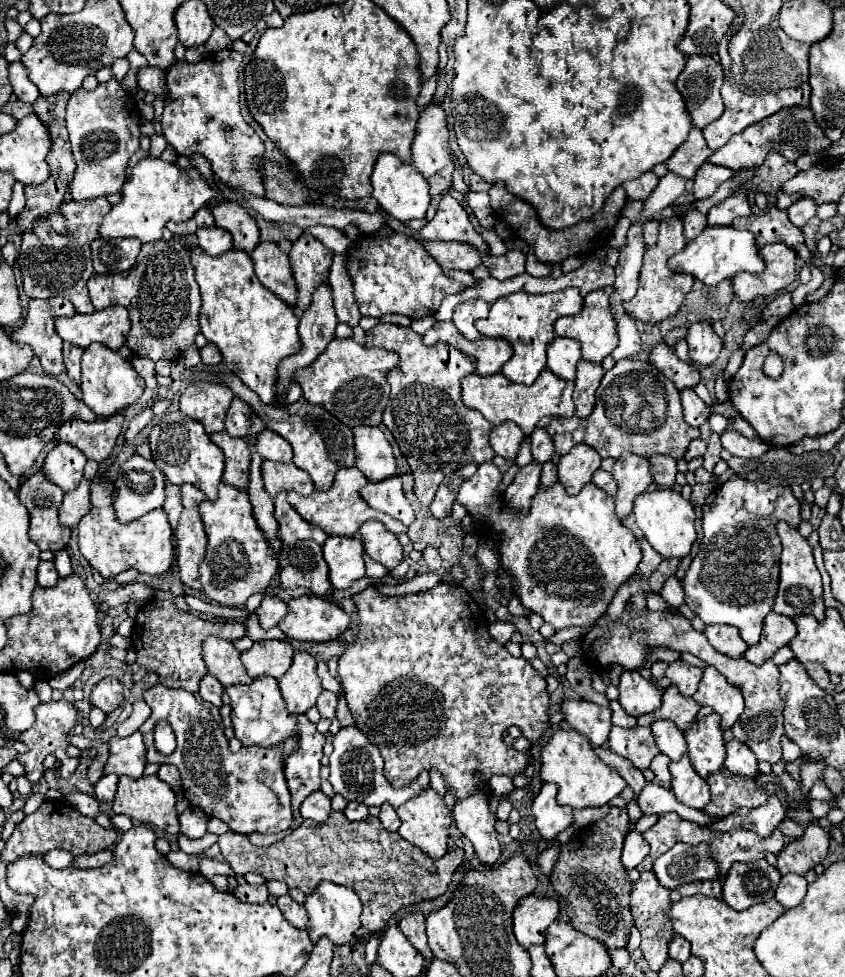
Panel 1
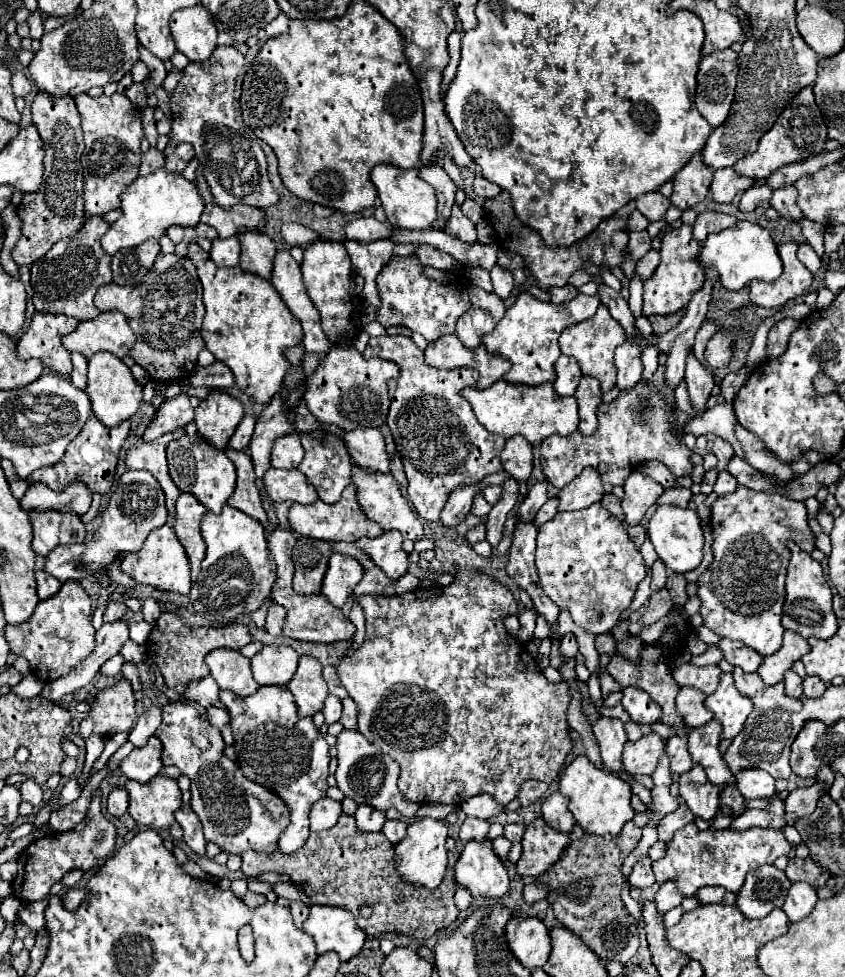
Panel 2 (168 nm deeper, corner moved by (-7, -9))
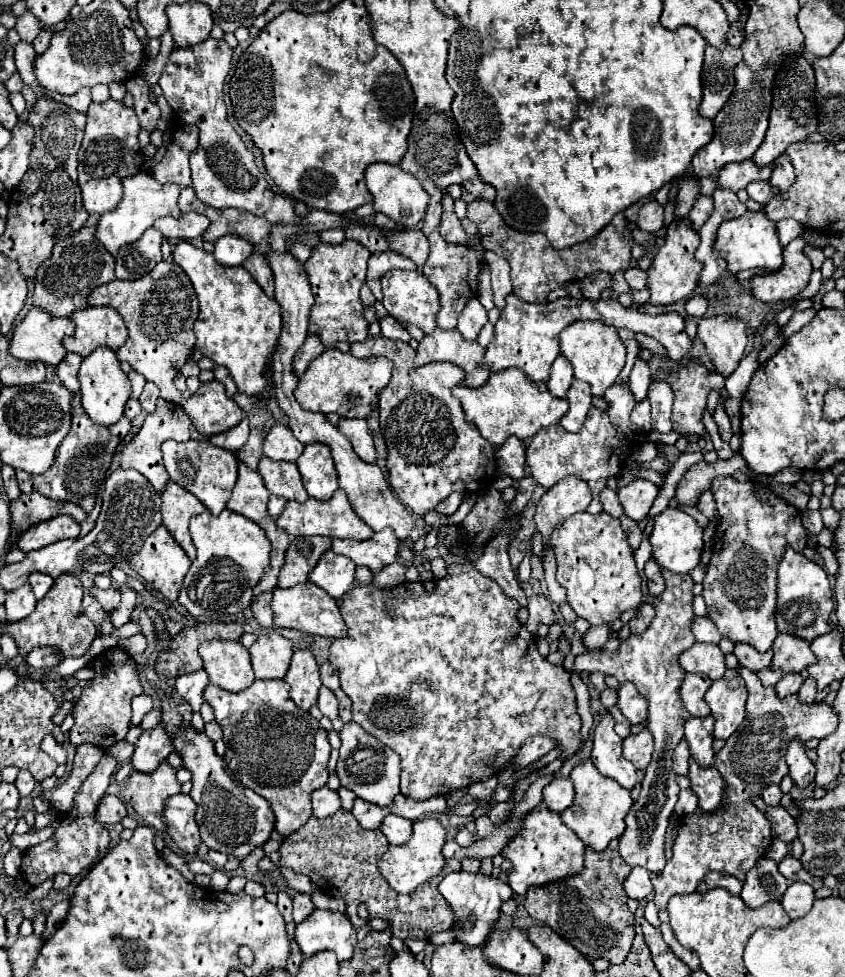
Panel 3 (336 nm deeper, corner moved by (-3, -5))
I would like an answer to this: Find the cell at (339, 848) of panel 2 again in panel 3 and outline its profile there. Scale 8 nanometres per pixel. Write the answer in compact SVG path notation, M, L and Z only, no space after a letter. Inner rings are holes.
M339 809L325 821L317 821L315 817L311 817L301 829L297 829L297 833L285 837L279 847L279 863L283 867L291 867L297 873L311 877L311 881L319 887L321 893L343 899L347 905L349 921L355 929L367 927L369 919L373 917L387 919L393 925L395 937L399 939L429 939L439 931L451 929L453 911L445 897L441 897L437 887L447 873L461 869L461 863L457 859L449 859L443 871L437 877L433 877L433 881L427 881L425 885L421 885L421 889L413 891L411 895L401 895L389 887L389 883L377 869L377 861L387 851L387 847L389 841L385 841L385 835L379 829L365 831L361 829L351 811ZM359 903L365 903L369 907L369 919L365 921L357 917Z

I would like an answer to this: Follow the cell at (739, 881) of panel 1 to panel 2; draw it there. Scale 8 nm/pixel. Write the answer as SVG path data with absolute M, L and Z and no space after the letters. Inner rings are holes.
M763 865L753 873L747 873L735 905L749 919L763 919L769 911L783 905L789 887L791 881L783 871L775 865Z

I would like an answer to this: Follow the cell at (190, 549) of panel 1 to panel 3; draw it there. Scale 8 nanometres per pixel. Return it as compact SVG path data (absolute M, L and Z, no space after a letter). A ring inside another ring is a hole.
M169 481L165 491L161 493L161 513L163 513L163 525L173 535L173 539L183 547L187 557L195 559L195 547L189 535L189 519L193 515L199 515L205 511L201 501L193 497L189 491L181 489L181 485Z

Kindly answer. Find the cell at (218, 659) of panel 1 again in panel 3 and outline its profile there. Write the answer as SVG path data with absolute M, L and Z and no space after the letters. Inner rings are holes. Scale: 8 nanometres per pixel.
M205 641L199 645L205 671L213 685L227 691L245 691L253 681L249 651L239 641Z

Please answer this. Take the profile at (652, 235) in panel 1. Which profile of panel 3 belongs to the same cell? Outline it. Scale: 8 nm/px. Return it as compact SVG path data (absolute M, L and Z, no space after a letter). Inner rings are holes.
M629 267L625 271L625 279L631 289L645 289L647 287L647 273L641 267Z

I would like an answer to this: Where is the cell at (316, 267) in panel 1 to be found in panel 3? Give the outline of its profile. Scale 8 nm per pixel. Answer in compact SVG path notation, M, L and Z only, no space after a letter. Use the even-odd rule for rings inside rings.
M343 241L341 245L329 245L319 243L313 247L311 257L303 263L309 283L313 289L315 305L311 307L311 319L309 319L309 333L317 333L323 341L323 345L335 347L339 341L365 341L367 339L367 321L363 319L363 305L359 299L361 283L365 281L367 273L367 259L371 253L357 241Z

